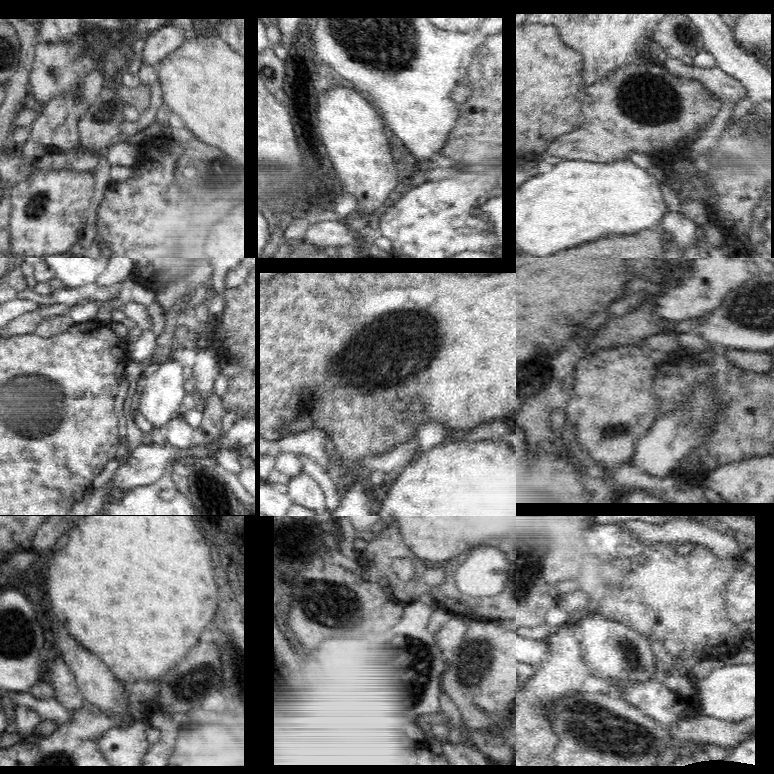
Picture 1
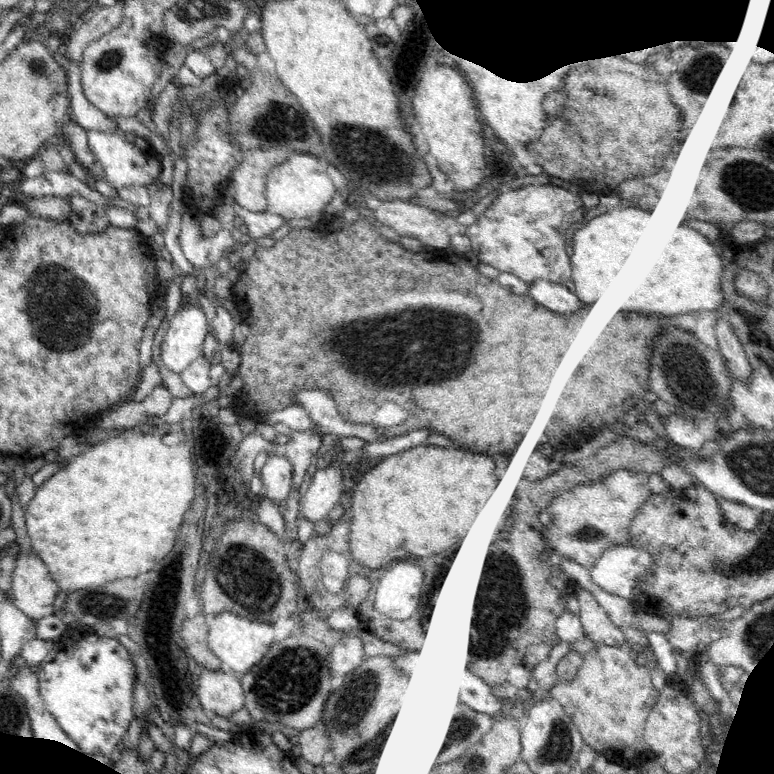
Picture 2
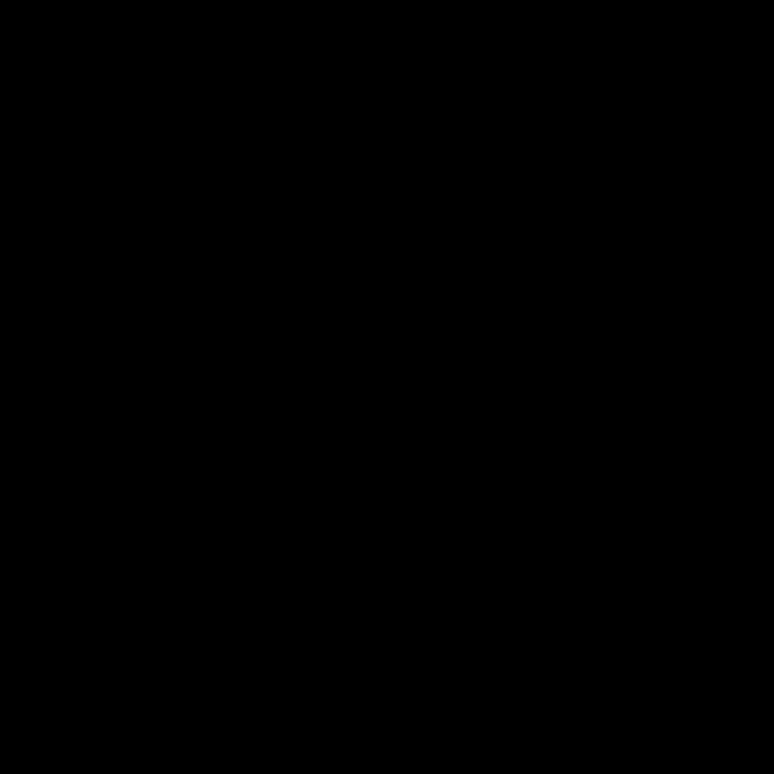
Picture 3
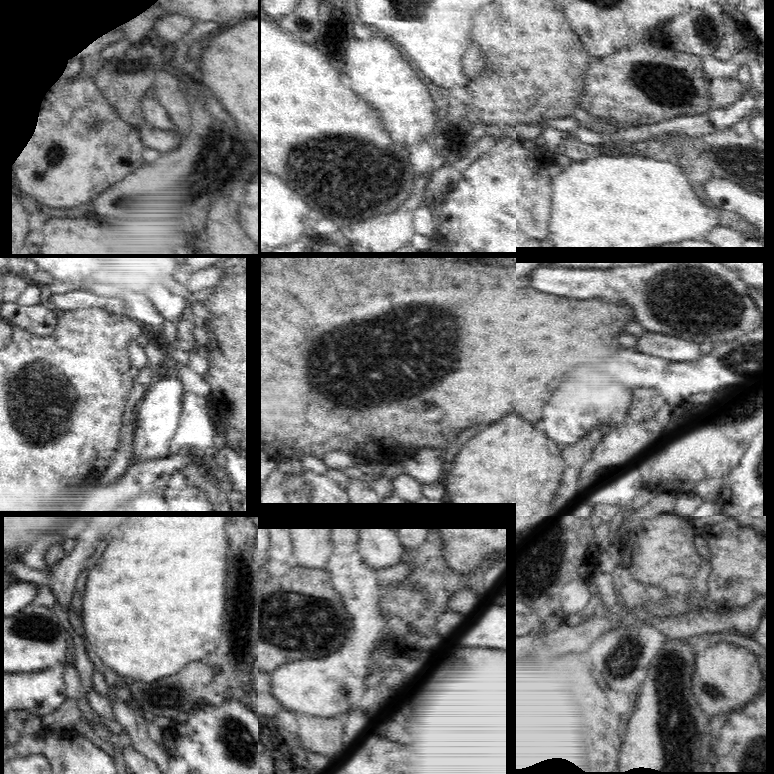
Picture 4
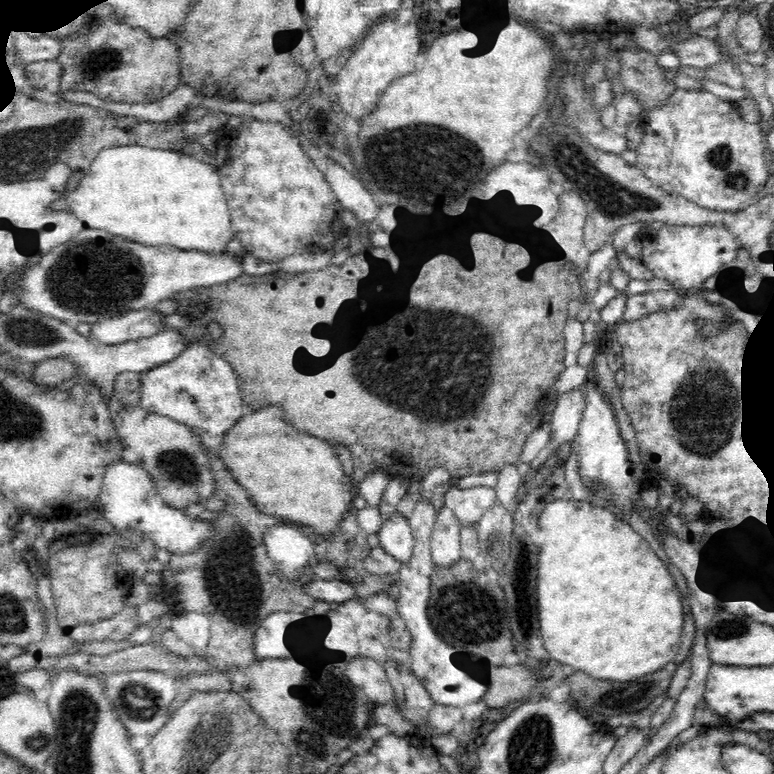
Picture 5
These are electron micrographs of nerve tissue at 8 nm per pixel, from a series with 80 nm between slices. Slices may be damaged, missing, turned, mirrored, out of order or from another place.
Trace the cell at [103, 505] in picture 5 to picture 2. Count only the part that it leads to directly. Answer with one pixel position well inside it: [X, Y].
[619, 569]

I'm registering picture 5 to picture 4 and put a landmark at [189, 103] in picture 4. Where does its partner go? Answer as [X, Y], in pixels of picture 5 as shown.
[584, 104]

